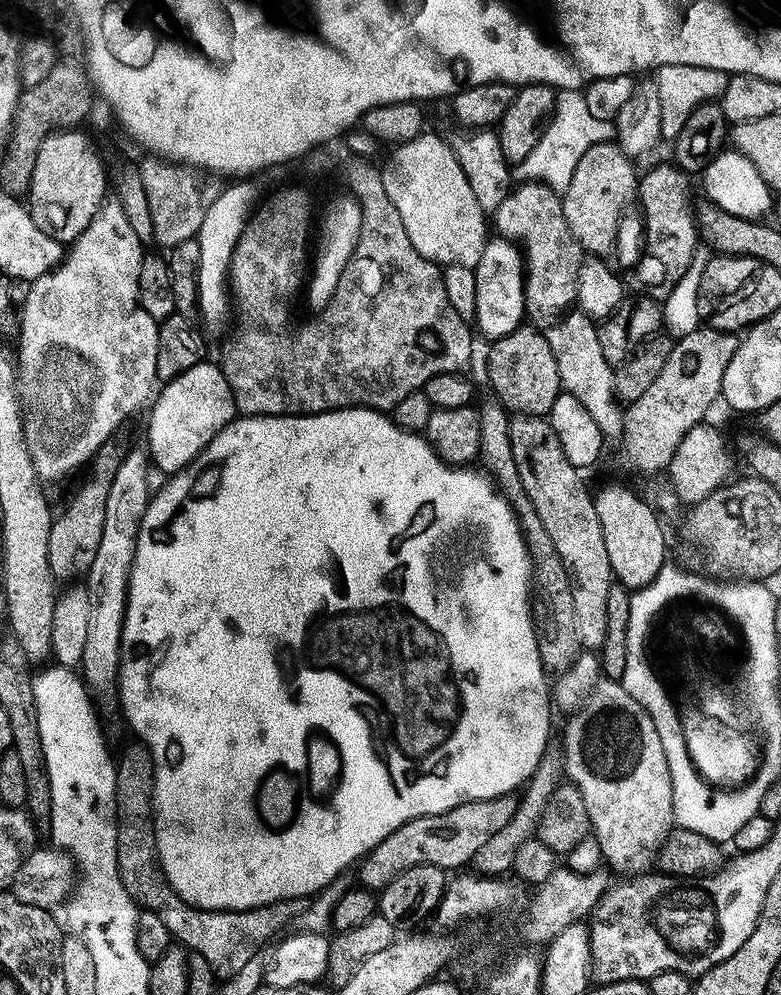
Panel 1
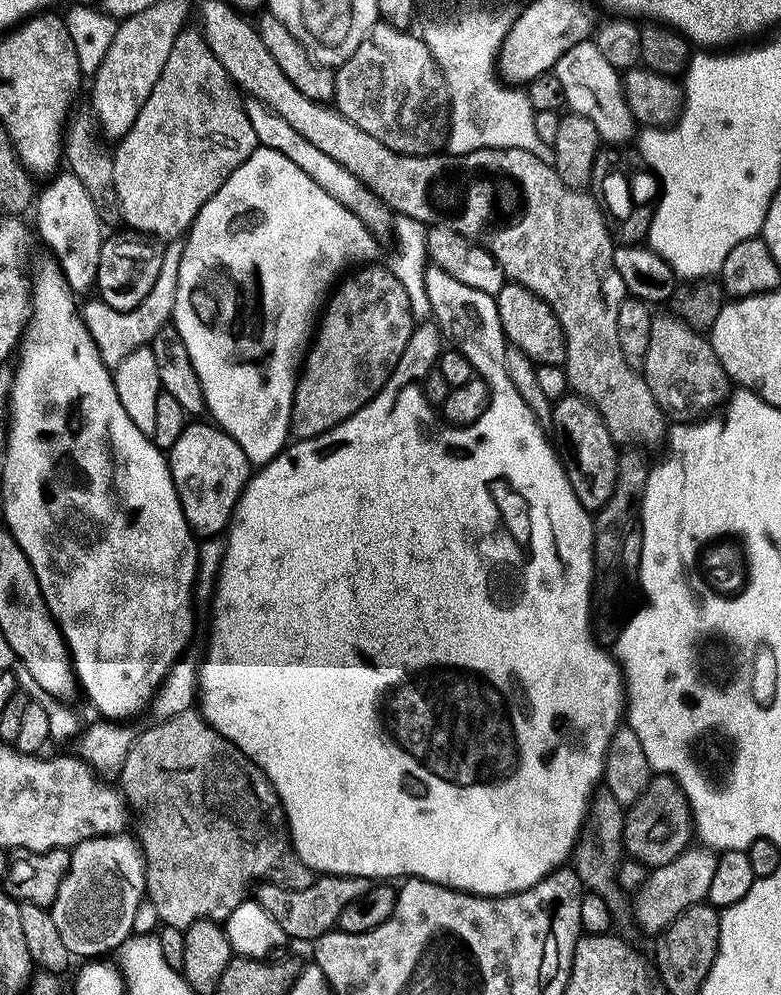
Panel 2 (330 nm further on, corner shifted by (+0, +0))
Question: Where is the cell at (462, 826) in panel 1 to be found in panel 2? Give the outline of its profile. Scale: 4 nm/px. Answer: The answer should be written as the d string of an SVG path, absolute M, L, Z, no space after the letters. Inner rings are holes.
M320 874L317 875L315 882L306 886L306 890L290 890L281 888L278 884L261 883L255 889L254 900L278 922L288 938L314 942L339 925L342 910L346 910L346 905L354 902L354 898L362 898L368 887L370 880L367 876Z

